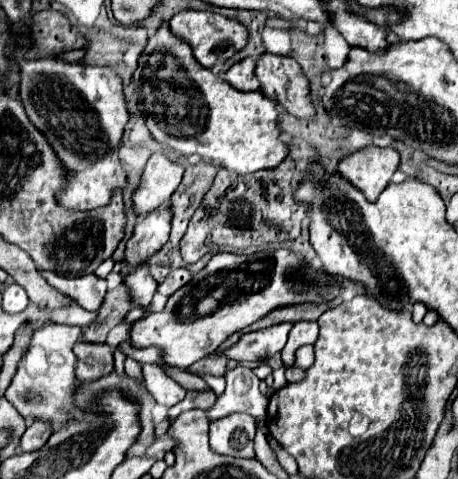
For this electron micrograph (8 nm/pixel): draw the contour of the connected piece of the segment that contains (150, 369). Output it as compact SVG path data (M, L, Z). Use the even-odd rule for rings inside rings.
M151 364L143 366L143 380L145 380L145 388L151 392L155 402L167 408L181 402L187 394L185 388L179 386L173 378L169 378L159 366L151 366Z

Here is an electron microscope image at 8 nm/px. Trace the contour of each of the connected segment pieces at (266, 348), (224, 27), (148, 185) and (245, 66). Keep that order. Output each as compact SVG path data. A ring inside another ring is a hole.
M279 324L279 326L271 326L267 330L243 334L243 338L233 348L229 348L225 352L225 356L233 358L237 362L267 360L273 354L277 354L277 352L283 350L291 326L293 324Z
M183 10L171 18L169 26L175 36L183 38L193 48L193 56L205 68L213 68L215 62L227 62L235 52L239 52L247 46L247 28L243 28L243 24L239 24L239 20L231 20L231 18L225 18L215 12Z
M153 152L139 190L133 194L133 208L137 214L147 214L151 210L157 210L169 202L175 188L181 184L183 178L183 166L169 160L163 152Z
M245 58L243 62L235 64L225 76L223 76L233 88L243 92L255 92L259 90L259 80L255 78L255 60Z

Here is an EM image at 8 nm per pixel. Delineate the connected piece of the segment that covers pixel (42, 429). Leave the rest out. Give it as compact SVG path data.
M35 420L21 436L21 444L19 444L21 452L35 452L35 450L43 448L51 434L53 434L53 426L49 422Z

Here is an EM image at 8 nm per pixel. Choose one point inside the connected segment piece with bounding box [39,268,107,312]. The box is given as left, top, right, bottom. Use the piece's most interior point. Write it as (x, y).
(88, 291)

